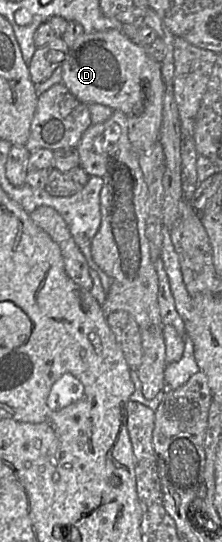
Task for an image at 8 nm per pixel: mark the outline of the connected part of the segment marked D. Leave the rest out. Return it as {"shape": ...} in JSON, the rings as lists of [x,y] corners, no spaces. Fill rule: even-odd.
{"shape":[[[117,29],[81,34],[62,65],[62,83],[81,102],[98,103],[120,110],[128,116],[143,107],[144,84],[151,72],[150,57],[144,47]]]}

